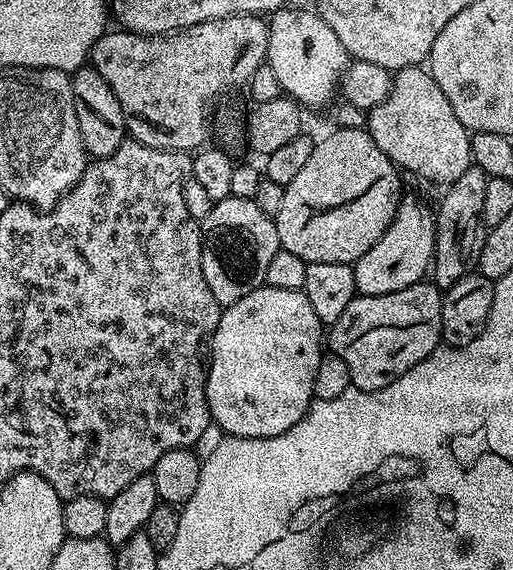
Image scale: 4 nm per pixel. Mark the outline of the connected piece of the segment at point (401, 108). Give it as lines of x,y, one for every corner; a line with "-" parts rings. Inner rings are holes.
424,66
404,67
393,75
387,97
368,112
367,130
375,145
402,172
410,171
429,183
448,185
459,181
473,161
471,133
455,117
451,101
443,97
443,89

